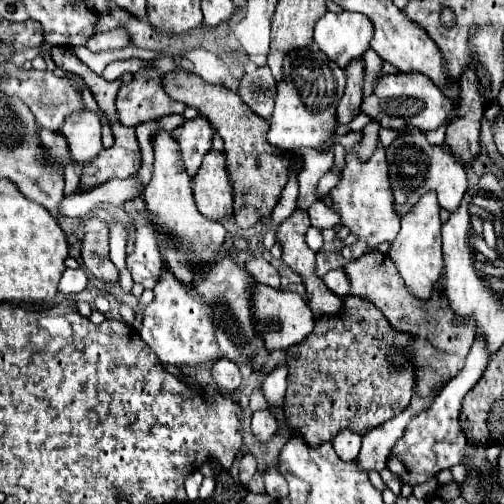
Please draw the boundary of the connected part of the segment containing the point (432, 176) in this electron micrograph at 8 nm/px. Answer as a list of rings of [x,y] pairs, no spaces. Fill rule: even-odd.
[[[409,130],[403,136],[399,136],[387,150],[387,166],[389,166],[389,180],[393,190],[393,210],[403,216],[407,214],[415,202],[419,202],[421,194],[435,192],[439,198],[441,208],[447,212],[455,212],[461,204],[461,198],[467,190],[467,174],[465,168],[453,158],[453,154],[443,146],[431,146],[423,132]]]

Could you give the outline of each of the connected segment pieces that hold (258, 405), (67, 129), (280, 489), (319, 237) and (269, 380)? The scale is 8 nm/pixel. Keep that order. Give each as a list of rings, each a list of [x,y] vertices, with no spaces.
[[[255,388],[255,390],[253,390],[253,394],[251,394],[251,404],[249,404],[249,406],[251,406],[253,412],[257,412],[257,410],[269,410],[269,408],[271,408],[269,402],[265,400],[261,388]]]
[[[85,110],[65,118],[65,124],[59,130],[71,152],[71,158],[79,164],[95,158],[101,152],[101,122],[97,112]]]
[[[269,468],[269,470],[263,474],[263,478],[265,478],[267,494],[269,494],[271,498],[281,500],[281,498],[285,498],[285,496],[287,496],[287,482],[285,482],[285,478],[281,476],[281,472],[279,472],[279,470]]]
[[[309,228],[307,234],[305,234],[305,242],[307,246],[313,250],[313,252],[319,252],[321,246],[323,246],[323,234],[319,228]]]
[[[277,366],[275,372],[267,374],[267,378],[263,382],[263,390],[265,390],[267,400],[281,408],[283,406],[285,388],[287,388],[287,368],[285,366]]]

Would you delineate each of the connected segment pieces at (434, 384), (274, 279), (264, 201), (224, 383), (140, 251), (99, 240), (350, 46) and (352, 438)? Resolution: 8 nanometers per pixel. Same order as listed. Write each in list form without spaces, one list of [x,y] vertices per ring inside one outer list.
[[[363,254],[361,258],[347,262],[343,270],[351,282],[349,296],[367,298],[383,312],[393,330],[413,336],[409,344],[411,350],[405,350],[405,356],[415,368],[415,394],[419,394],[419,398],[429,398],[431,394],[437,394],[451,378],[455,378],[463,370],[465,358],[475,340],[475,328],[471,324],[455,324],[455,314],[445,300],[441,282],[435,288],[431,300],[423,302],[407,292],[407,288],[403,286],[403,278],[399,278],[399,272],[395,270],[395,264],[387,254]]]
[[[251,258],[245,266],[245,270],[255,278],[255,282],[261,282],[261,284],[267,284],[271,288],[279,288],[281,282],[279,282],[279,272],[263,258]]]
[[[171,72],[163,80],[165,92],[185,102],[187,106],[193,106],[199,110],[201,116],[209,120],[209,124],[219,132],[225,148],[225,162],[229,170],[229,178],[233,184],[233,198],[235,198],[235,222],[245,230],[251,228],[261,220],[261,216],[269,216],[275,208],[275,204],[281,198],[281,192],[285,184],[289,182],[291,170],[301,172],[303,164],[295,164],[293,160],[299,156],[295,152],[283,152],[267,142],[267,126],[269,122],[259,118],[255,112],[251,112],[249,106],[245,106],[237,92],[215,86],[205,82],[197,74],[185,74],[185,72]]]
[[[225,358],[217,362],[217,366],[213,366],[213,378],[217,382],[217,386],[225,392],[233,392],[239,388],[241,384],[241,372],[237,368],[235,362],[227,362]]]
[[[137,196],[137,198],[133,198],[133,200],[127,200],[127,202],[125,202],[125,212],[133,218],[133,222],[135,222],[135,234],[137,234],[134,251],[128,255],[125,260],[125,262],[127,262],[127,270],[131,272],[133,282],[139,282],[139,284],[145,286],[145,288],[153,288],[153,286],[159,282],[159,278],[161,278],[163,260],[161,260],[157,238],[155,238],[153,230],[149,228],[145,216],[143,216],[143,212],[145,212],[145,202],[143,202],[143,198]]]
[[[91,216],[83,222],[81,238],[81,260],[85,268],[99,280],[115,284],[119,280],[119,270],[109,260],[107,254],[107,222],[99,216]]]
[[[327,12],[315,24],[315,44],[337,66],[345,68],[353,58],[361,58],[373,38],[373,24],[355,12]]]
[[[341,430],[335,440],[333,440],[333,448],[337,452],[337,456],[343,460],[343,462],[351,462],[357,458],[359,454],[359,448],[361,448],[361,436],[359,434],[353,434],[351,430]]]

